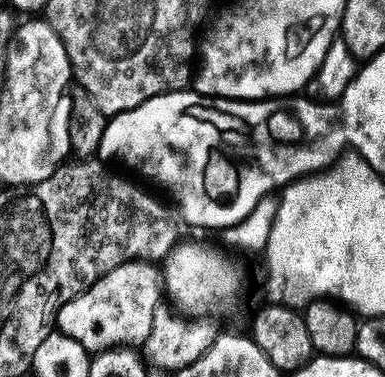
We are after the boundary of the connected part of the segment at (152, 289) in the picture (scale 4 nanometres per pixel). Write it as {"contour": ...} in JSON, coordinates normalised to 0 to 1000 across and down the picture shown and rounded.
{"contour":[[[379,687],[335,692],[249,740],[208,782],[177,793],[145,844],[148,881],[197,899],[234,939],[273,926],[358,920],[395,878],[395,836],[426,788],[426,748],[408,700]]]}

